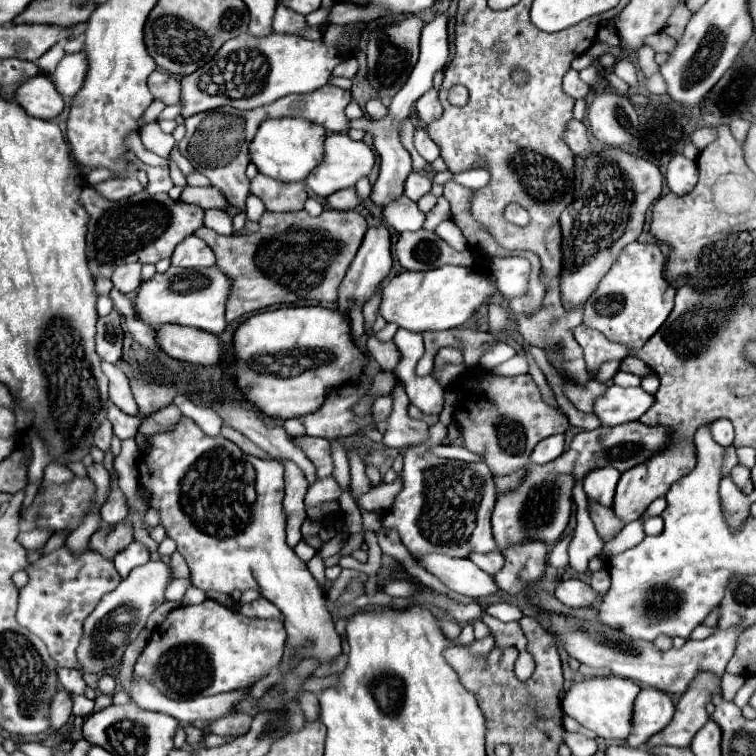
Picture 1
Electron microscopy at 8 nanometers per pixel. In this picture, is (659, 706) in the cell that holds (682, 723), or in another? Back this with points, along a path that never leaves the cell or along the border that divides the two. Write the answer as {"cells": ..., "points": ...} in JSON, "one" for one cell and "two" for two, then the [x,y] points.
{"cells":"two","points":[[645,746],[650,737],[663,731],[666,725],[670,724],[675,713],[675,705]]}

